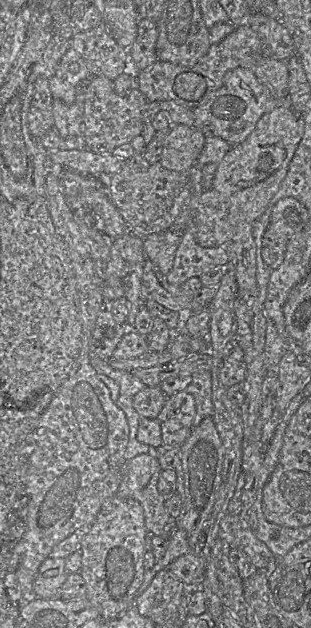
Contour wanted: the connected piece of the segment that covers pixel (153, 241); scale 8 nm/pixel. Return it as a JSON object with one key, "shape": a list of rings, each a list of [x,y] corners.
{"shape":[[[178,228],[166,229],[144,239],[145,256],[155,264],[163,276],[171,272],[181,241],[182,231]]]}

